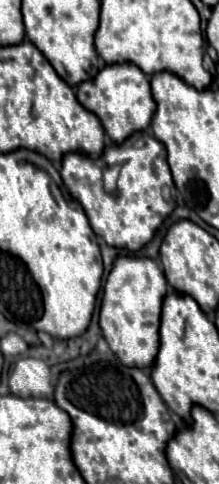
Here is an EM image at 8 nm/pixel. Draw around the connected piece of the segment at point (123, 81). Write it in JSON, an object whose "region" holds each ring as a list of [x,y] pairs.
{"region":[[[116,63],[104,67],[94,79],[78,85],[76,97],[84,109],[92,111],[100,119],[104,131],[116,145],[124,143],[124,139],[128,139],[132,133],[144,131],[156,111],[156,103],[150,95],[148,77],[132,63]]]}

